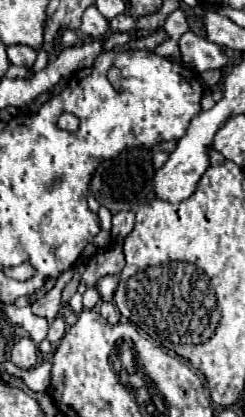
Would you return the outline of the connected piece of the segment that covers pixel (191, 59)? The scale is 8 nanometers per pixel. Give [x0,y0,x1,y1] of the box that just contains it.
[179,30,227,74]

